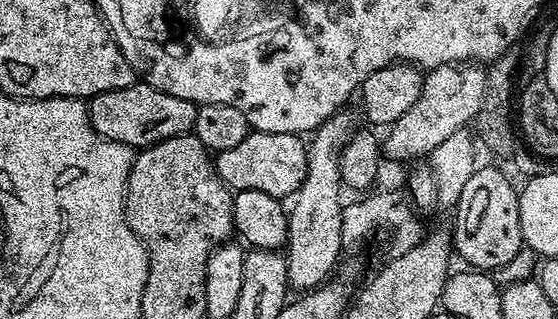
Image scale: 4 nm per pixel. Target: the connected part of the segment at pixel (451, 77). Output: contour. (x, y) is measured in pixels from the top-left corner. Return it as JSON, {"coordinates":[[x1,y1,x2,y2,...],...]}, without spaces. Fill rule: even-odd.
{"coordinates":[[475,62,446,64,430,69,423,77,421,98,417,98,417,102,413,102,413,106,409,106,409,110,405,110,405,114,401,114,401,118,397,118,397,122,386,129,387,140,385,136,381,144,384,157,388,161,390,159,415,160,418,156,430,157,431,152,437,150,437,146,441,146,441,142,445,142,445,138,464,131,474,121,475,116,481,110,486,85,487,69]]}

